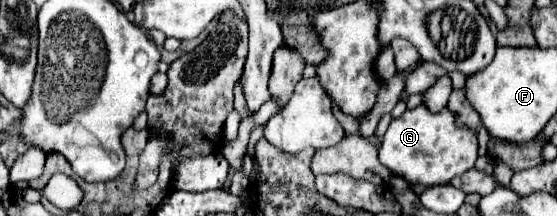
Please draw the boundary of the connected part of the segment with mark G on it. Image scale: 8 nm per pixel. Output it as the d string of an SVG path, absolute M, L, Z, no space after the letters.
M421 104L391 120L379 148L379 162L405 178L409 184L437 186L449 184L451 178L473 168L477 150L479 142L475 136L471 136L471 132L467 132L467 128L459 128L455 124L455 116L451 116L449 108L443 108L435 114L425 104Z

